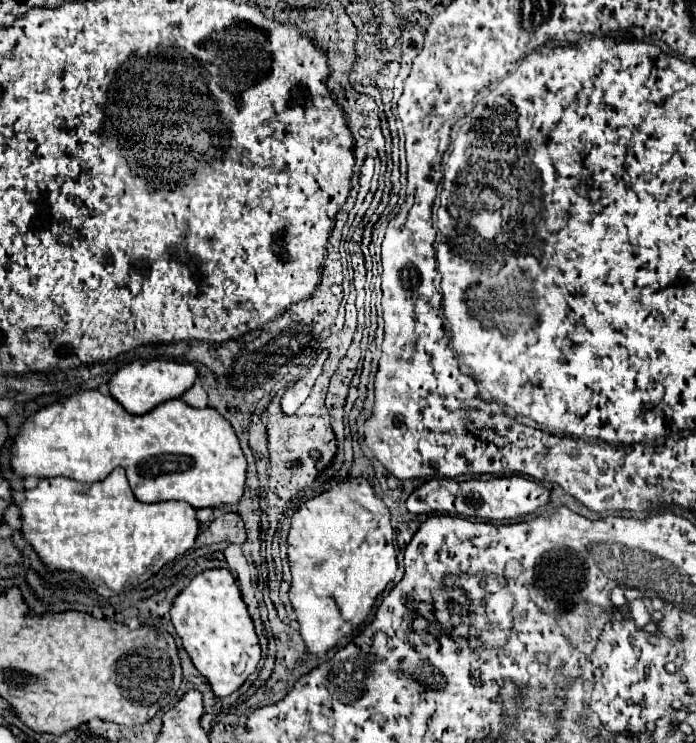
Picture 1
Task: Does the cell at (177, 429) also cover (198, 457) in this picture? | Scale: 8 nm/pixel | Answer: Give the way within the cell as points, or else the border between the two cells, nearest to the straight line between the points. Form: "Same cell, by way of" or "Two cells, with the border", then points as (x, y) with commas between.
Same cell, by way of (189, 450)

